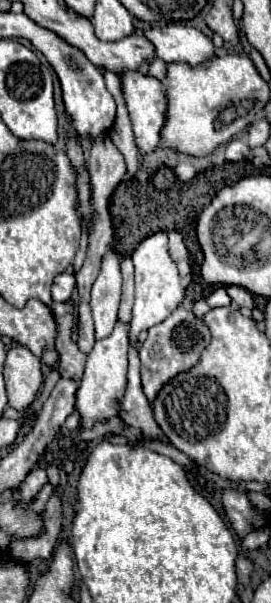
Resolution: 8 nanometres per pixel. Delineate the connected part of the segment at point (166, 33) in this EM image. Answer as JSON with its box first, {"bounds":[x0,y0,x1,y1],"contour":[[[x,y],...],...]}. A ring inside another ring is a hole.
{"bounds":[143,23,215,67],"contour":[[[167,23],[143,33],[155,45],[157,57],[165,63],[187,63],[189,67],[197,67],[215,57],[211,39],[185,23]]]}

